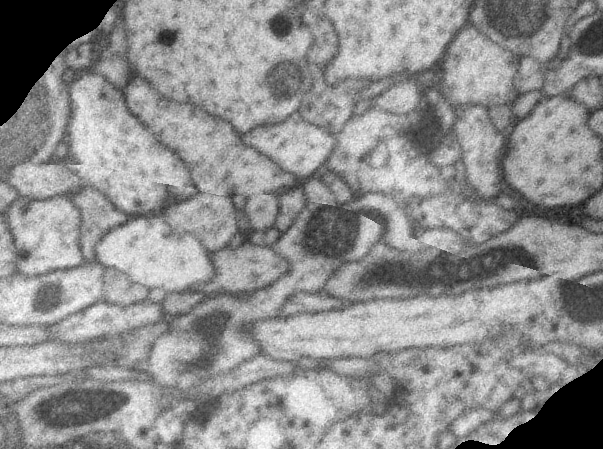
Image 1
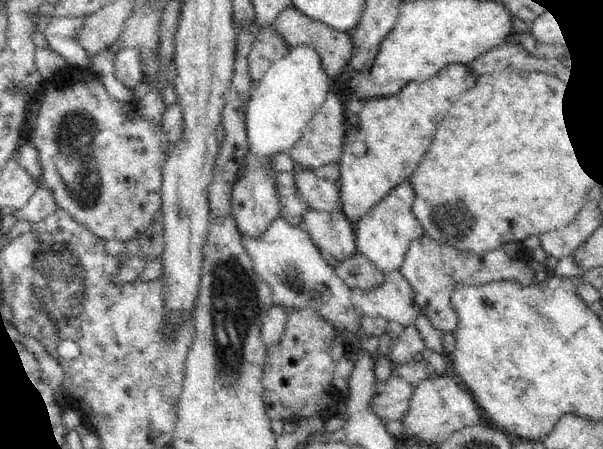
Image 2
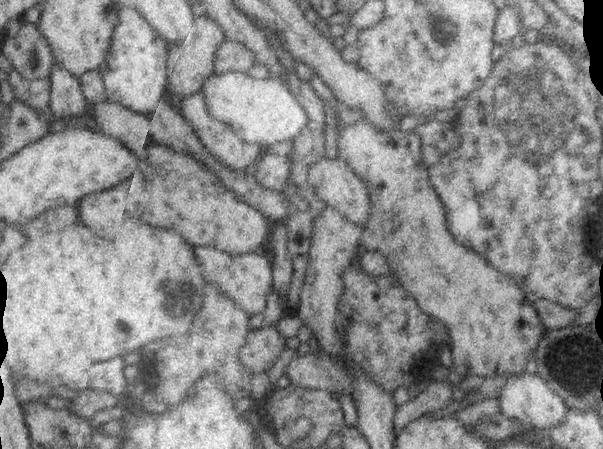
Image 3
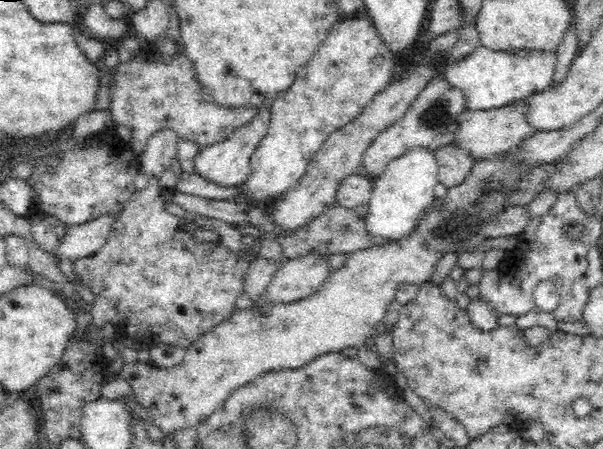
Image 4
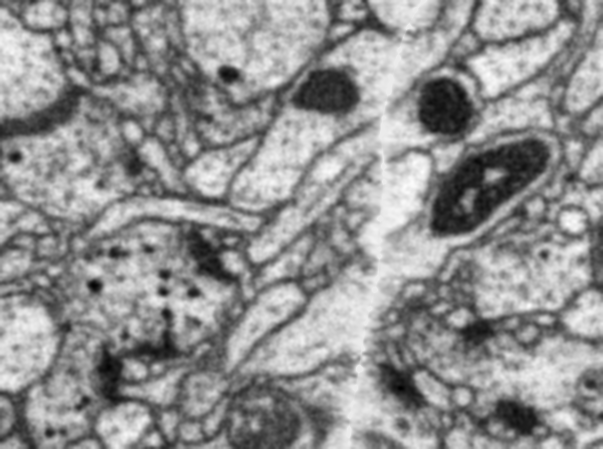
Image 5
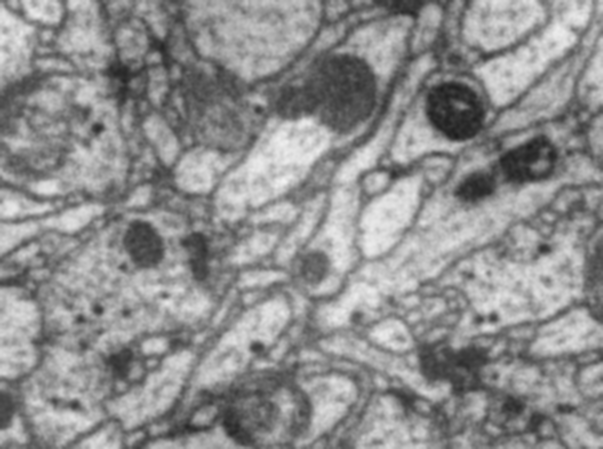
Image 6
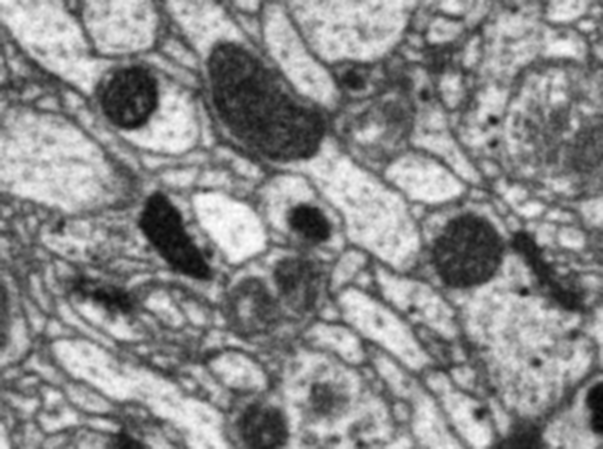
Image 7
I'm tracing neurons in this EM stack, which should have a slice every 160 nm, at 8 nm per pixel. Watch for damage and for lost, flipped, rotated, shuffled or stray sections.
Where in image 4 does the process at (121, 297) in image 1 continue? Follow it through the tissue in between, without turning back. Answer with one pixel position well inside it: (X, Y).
(453, 163)

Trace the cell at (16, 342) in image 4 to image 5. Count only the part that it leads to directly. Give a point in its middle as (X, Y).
(8, 342)

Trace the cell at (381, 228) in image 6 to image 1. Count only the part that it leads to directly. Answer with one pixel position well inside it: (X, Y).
(151, 253)

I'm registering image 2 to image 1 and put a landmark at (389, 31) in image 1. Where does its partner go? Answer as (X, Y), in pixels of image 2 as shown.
(480, 333)

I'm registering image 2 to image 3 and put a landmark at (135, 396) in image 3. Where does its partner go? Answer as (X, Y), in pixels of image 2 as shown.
(548, 272)

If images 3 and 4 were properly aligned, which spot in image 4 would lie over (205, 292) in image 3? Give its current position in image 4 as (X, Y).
(229, 117)

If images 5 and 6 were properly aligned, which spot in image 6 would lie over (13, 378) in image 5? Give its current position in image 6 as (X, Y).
(15, 370)

